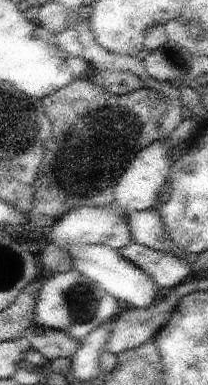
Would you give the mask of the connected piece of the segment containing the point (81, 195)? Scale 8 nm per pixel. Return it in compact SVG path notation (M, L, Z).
M76 79L41 101L54 131L36 177L33 207L28 211L29 221L38 228L52 227L60 217L81 206L98 209L111 206L115 202L115 186L122 173L142 149L160 140L160 123L166 117L169 99L164 93L145 86L132 91L130 95L114 95L94 85L89 79Z

